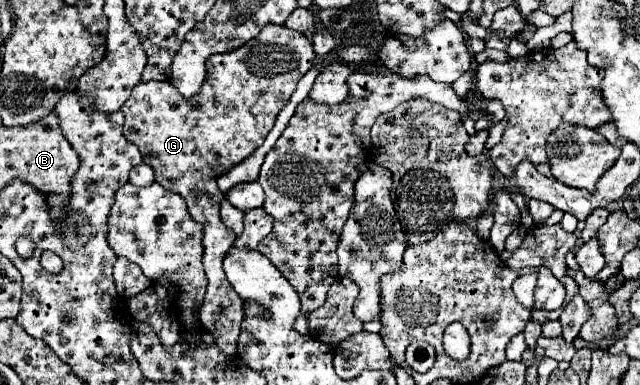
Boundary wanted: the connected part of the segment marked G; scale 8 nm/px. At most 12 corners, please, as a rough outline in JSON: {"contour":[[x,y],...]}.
{"contour":[[266,25],[208,57],[200,93],[142,81],[126,139],[204,225],[204,329],[236,355],[244,301],[216,179],[264,143],[314,65]]}

